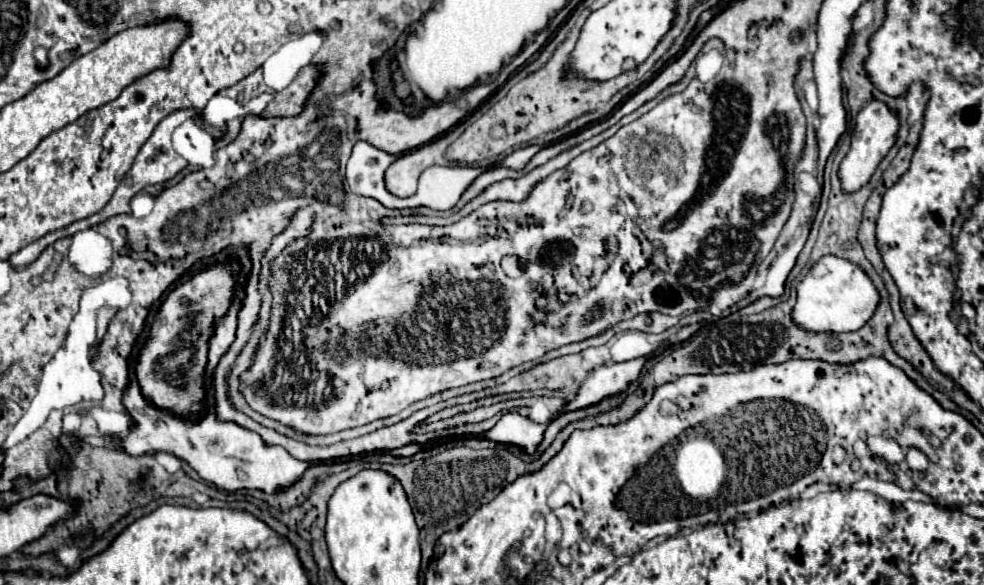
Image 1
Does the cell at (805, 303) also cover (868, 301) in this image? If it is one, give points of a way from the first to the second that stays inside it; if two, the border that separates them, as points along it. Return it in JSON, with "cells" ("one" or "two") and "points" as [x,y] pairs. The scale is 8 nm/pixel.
{"cells":"one","points":[[836,309]]}

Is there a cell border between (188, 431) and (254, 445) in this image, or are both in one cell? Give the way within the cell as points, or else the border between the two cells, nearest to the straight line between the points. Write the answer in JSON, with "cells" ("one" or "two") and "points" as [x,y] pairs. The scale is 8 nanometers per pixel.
{"cells":"one","points":[[221,430]]}

